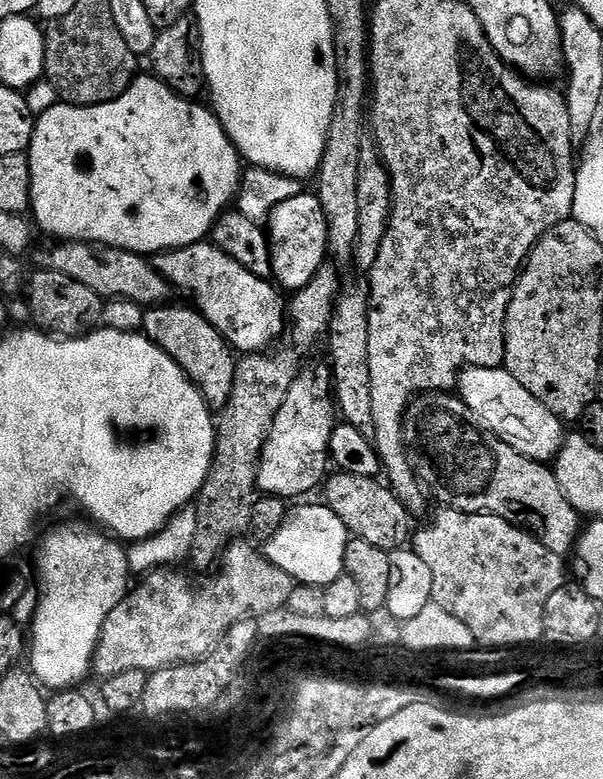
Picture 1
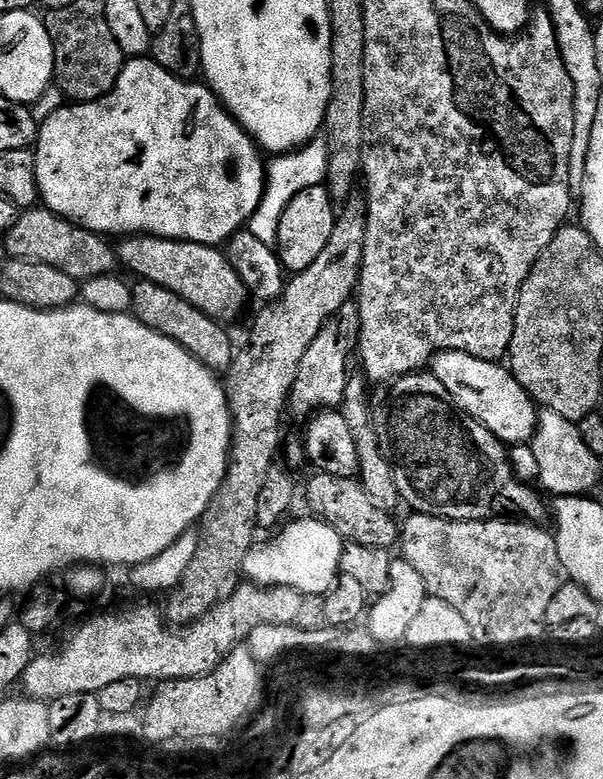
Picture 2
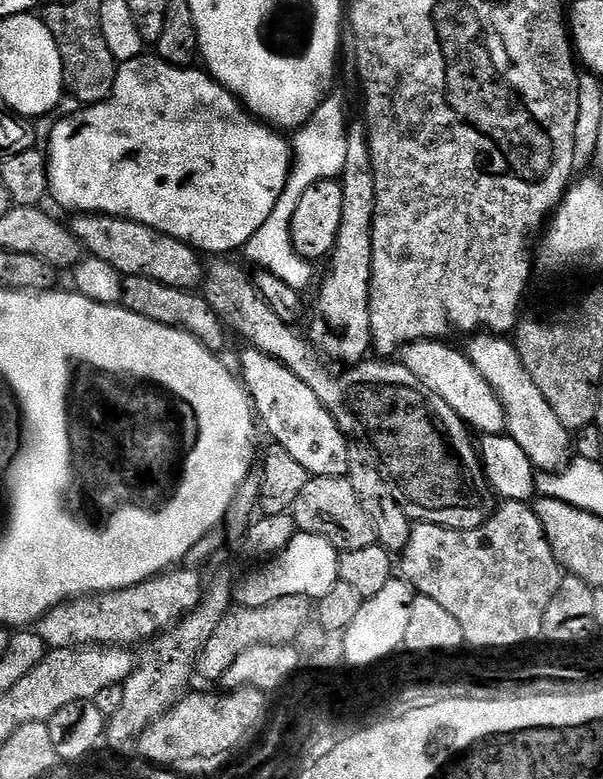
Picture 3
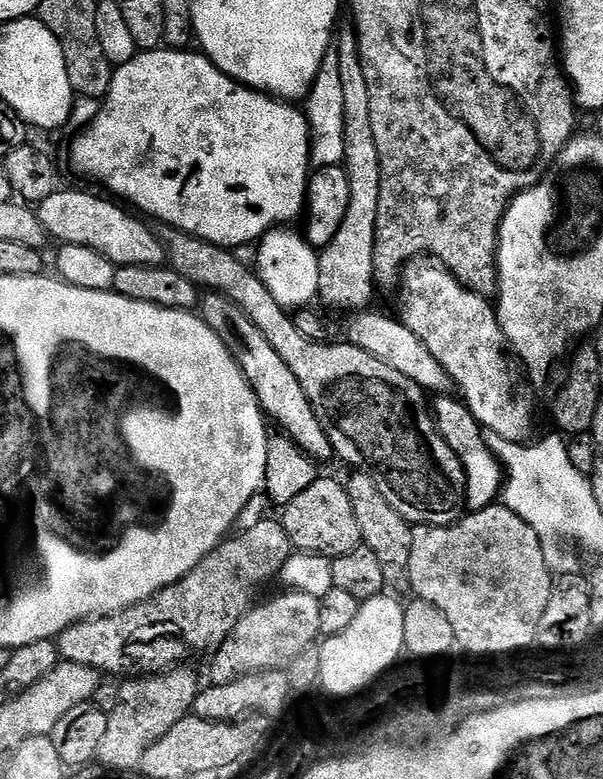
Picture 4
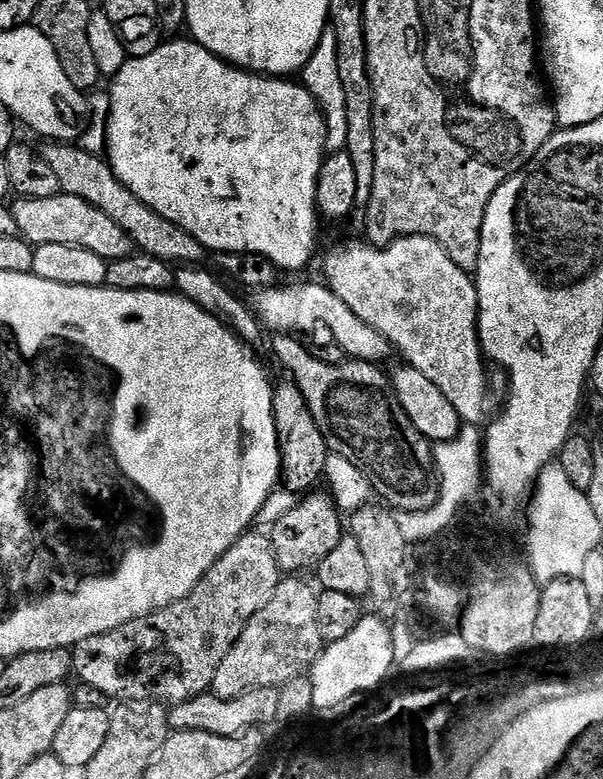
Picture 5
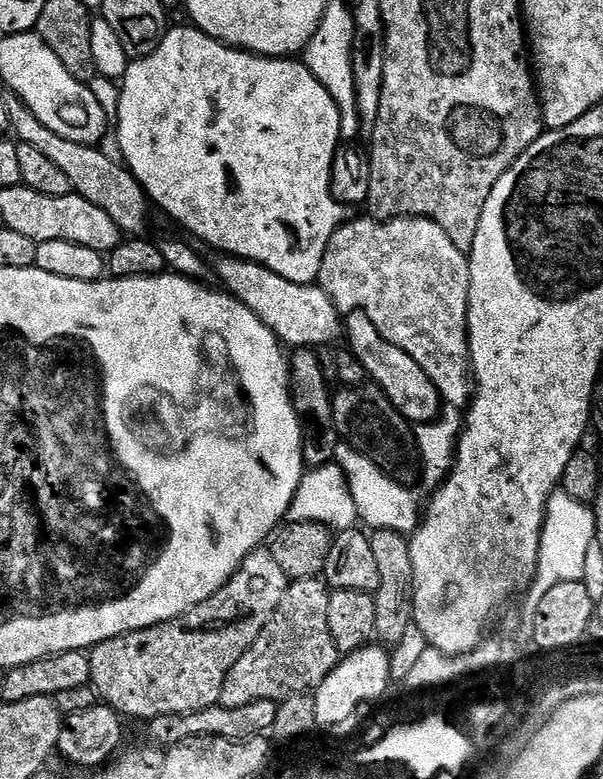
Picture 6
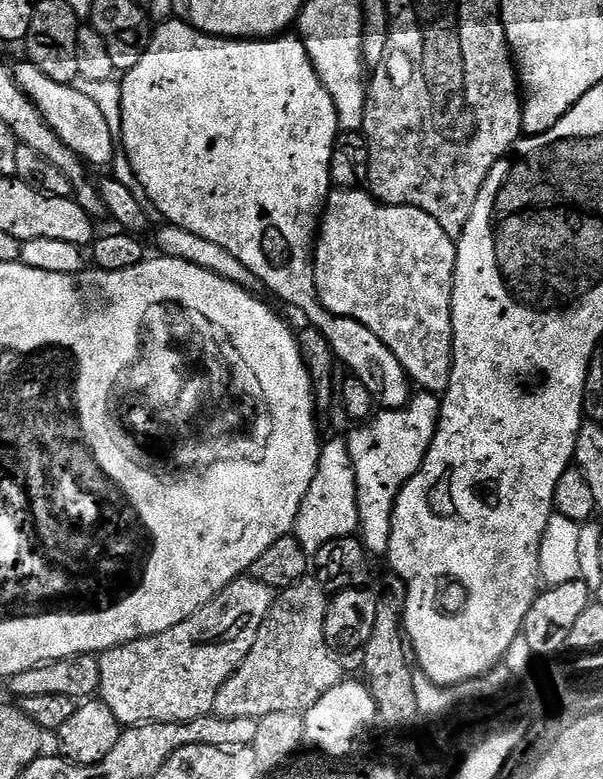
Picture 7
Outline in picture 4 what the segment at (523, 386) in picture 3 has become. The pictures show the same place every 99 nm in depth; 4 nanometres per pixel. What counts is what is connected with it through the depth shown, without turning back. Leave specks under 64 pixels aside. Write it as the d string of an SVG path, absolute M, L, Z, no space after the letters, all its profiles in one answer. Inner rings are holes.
M431 258L412 260L404 265L403 288L403 324L423 342L430 354L434 354L434 358L438 358L438 362L446 370L449 381L455 387L456 384L460 387L459 395L480 423L480 427L494 431L511 441L527 441L527 436L532 432L532 404L526 397L516 396L515 390L512 389L512 376L508 373L508 360L504 357L506 341L496 317L493 301L487 296L471 292L469 288L463 288L458 278L454 278L454 274L447 272Z

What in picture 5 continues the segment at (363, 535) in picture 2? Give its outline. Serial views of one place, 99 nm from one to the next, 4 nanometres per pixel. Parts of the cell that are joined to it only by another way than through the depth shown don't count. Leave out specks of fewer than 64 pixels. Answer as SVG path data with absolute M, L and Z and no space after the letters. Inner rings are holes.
M309 495L301 499L278 523L271 525L270 539L274 546L276 561L281 573L300 574L303 568L315 569L338 546L338 542L346 535L346 524L340 521L342 512L336 507L331 495Z

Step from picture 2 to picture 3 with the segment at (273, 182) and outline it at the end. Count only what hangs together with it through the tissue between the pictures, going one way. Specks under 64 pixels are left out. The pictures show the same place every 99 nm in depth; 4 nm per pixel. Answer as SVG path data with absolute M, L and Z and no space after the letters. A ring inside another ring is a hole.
M336 95L325 96L311 118L300 128L295 129L293 136L296 137L291 137L290 140L292 167L288 170L282 194L278 202L274 202L274 210L270 210L270 218L262 222L258 234L254 234L254 238L250 238L250 242L242 249L242 255L250 263L257 264L257 269L269 272L300 293L312 284L313 265L294 250L294 244L290 238L290 222L294 222L294 209L298 207L302 194L306 194L306 190L310 190L314 182L339 180L342 166L346 166L346 138L350 117L344 109L343 98Z

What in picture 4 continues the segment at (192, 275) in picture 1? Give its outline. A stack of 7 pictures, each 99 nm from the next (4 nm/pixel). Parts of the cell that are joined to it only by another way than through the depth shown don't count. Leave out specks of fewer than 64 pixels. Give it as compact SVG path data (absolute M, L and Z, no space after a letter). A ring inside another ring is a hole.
M57 190L54 194L50 194L50 198L43 200L35 209L38 223L44 227L44 231L53 241L60 240L61 245L86 246L86 250L95 250L97 254L102 254L102 258L106 258L117 268L122 266L158 268L165 263L164 243L160 241L155 231L151 232L143 224L145 223L143 219L125 207L118 208L113 199L103 200L92 192L64 191Z

